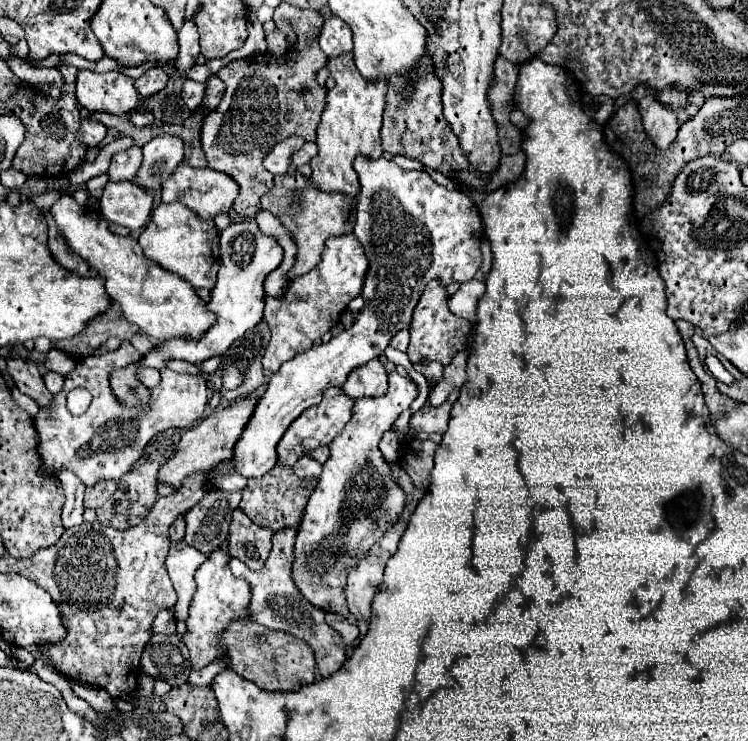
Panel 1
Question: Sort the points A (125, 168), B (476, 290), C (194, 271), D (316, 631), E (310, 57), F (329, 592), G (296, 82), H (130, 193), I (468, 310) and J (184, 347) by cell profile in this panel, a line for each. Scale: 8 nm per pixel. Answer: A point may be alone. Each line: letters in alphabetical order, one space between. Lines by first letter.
A
B I
C
D
E G
F
H
J

